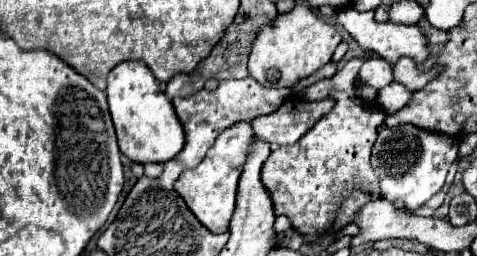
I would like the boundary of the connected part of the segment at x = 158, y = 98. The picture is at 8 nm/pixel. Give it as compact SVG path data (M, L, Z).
M119 62L107 76L105 94L109 98L109 110L119 138L119 148L131 162L167 162L181 152L185 144L183 128L177 120L171 100L161 92L159 82L145 66L145 62Z

